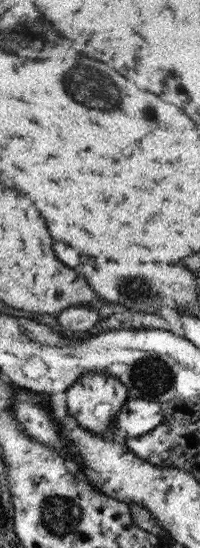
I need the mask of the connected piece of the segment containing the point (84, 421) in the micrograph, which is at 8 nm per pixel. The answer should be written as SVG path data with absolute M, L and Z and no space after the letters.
M90 372L75 379L71 388L65 390L66 412L76 420L79 426L93 434L115 439L114 424L111 422L127 397L125 386L116 378Z

